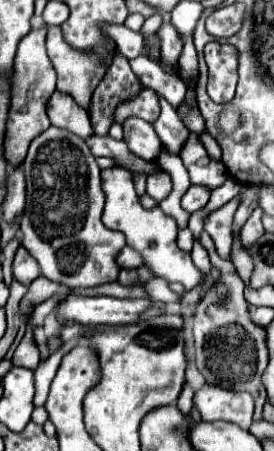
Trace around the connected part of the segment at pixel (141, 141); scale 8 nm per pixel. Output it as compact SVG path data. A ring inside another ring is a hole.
M131 119L131 121L127 121L127 125L123 125L123 133L125 133L127 147L137 157L141 157L145 161L155 161L161 155L163 143L157 137L157 133L155 133L151 123L139 121L139 119Z

